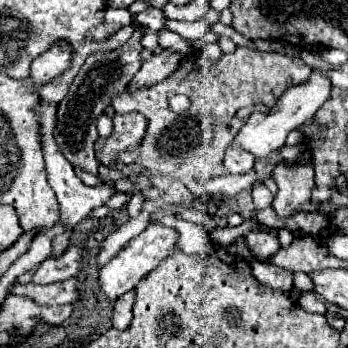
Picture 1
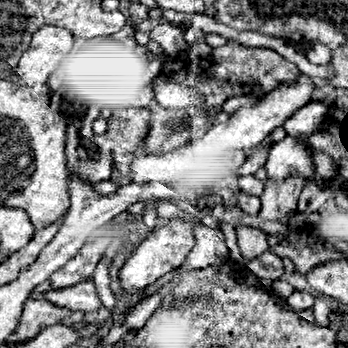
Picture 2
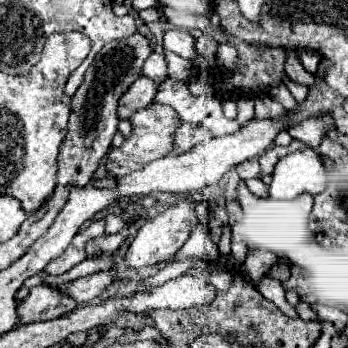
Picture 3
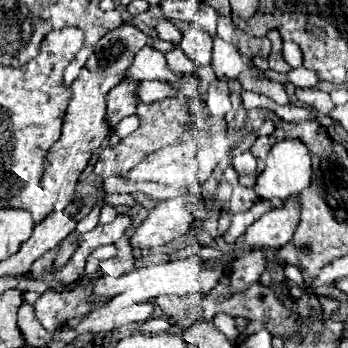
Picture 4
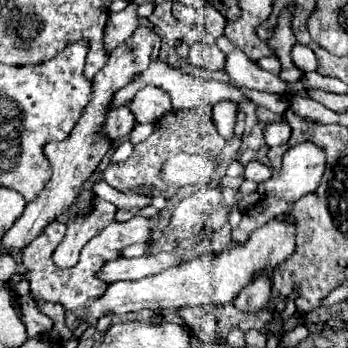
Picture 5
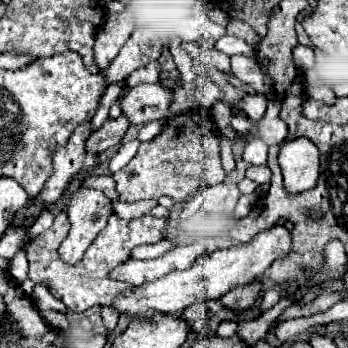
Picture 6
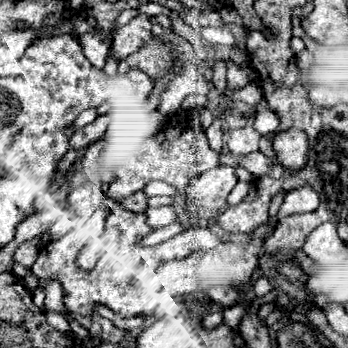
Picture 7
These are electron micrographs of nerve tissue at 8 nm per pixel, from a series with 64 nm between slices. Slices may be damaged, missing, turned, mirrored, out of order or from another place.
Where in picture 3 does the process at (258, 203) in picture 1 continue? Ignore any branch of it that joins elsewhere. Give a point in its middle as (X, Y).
(257, 187)

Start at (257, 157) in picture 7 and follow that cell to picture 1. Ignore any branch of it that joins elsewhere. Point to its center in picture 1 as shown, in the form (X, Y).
(239, 162)

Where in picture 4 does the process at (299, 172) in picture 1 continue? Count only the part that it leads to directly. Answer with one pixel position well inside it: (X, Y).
(274, 230)

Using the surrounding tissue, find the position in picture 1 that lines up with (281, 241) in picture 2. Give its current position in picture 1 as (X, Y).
(291, 249)

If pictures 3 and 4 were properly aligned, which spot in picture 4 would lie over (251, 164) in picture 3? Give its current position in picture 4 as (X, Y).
(243, 157)

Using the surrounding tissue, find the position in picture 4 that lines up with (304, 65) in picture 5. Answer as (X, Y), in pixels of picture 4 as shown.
(289, 58)

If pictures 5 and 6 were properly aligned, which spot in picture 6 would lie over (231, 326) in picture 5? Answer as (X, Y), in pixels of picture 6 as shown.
(221, 319)

